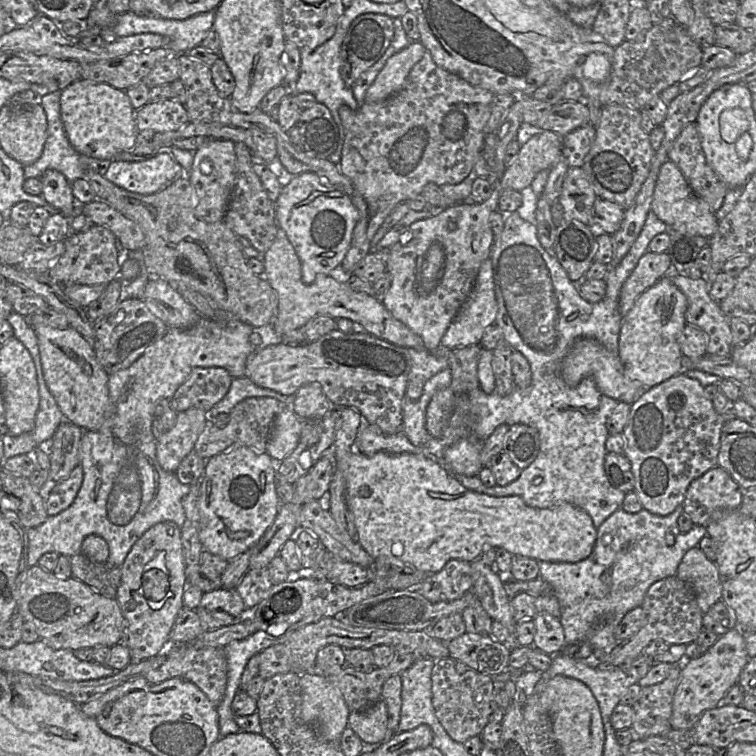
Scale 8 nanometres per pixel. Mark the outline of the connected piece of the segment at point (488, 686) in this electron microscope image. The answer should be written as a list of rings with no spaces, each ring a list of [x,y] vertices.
[[[449,657],[435,661],[431,676],[433,707],[449,736],[464,744],[471,737],[482,734],[485,726],[490,722],[490,715],[499,708],[499,705],[494,697],[492,677],[473,669],[459,674],[456,671],[456,662]]]

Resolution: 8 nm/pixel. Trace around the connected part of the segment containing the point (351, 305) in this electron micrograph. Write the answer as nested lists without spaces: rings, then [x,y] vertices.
[[[279,227],[270,248],[261,255],[264,263],[264,278],[278,295],[278,312],[273,326],[280,333],[302,328],[311,319],[328,315],[334,319],[347,318],[359,323],[365,332],[405,348],[425,350],[423,340],[405,324],[395,319],[383,303],[374,296],[357,292],[350,288],[344,276],[320,274],[311,284],[302,280],[301,261],[288,240],[286,233]]]

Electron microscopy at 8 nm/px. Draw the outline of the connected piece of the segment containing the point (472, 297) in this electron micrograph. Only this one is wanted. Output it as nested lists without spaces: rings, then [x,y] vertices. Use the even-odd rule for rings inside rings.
[[[491,258],[485,259],[474,287],[441,339],[443,349],[478,345],[487,327],[496,322],[498,305]]]

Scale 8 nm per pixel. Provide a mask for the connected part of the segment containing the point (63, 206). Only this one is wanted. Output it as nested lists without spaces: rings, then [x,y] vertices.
[[[46,170],[40,178],[42,183],[41,196],[57,211],[68,218],[74,218],[81,212],[76,212],[77,200],[73,196],[71,183],[56,170]]]

